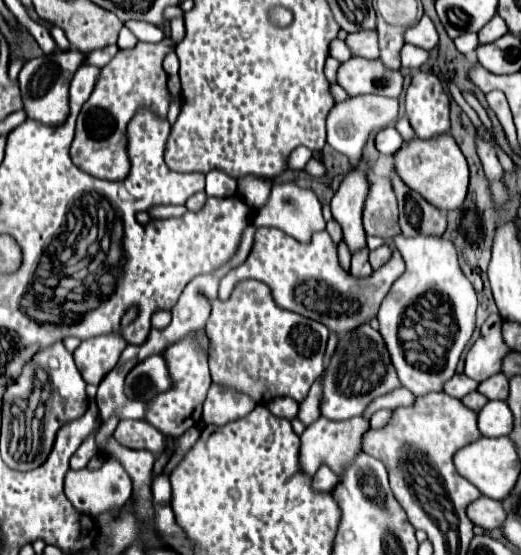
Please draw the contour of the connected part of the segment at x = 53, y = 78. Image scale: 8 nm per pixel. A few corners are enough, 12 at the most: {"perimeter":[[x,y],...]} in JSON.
{"perimeter":[[61,28],[53,62],[19,72],[29,118],[47,126],[69,114],[69,82],[85,52],[69,48]]}

